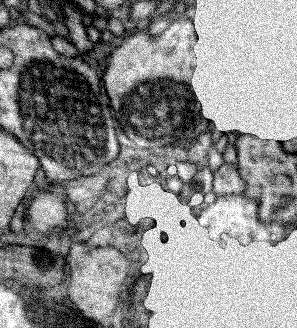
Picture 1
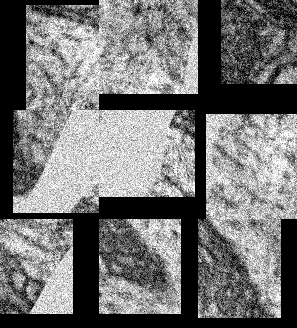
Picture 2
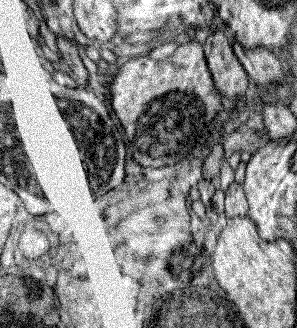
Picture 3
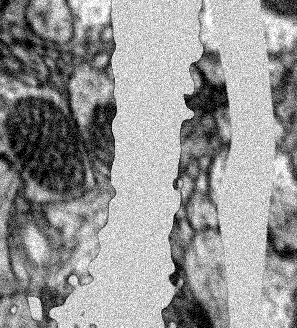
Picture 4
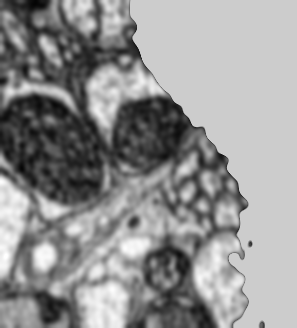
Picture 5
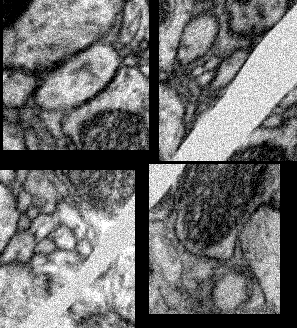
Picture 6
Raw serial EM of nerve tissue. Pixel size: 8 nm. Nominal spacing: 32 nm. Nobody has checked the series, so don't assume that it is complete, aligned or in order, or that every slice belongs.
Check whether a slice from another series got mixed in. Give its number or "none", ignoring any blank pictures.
2

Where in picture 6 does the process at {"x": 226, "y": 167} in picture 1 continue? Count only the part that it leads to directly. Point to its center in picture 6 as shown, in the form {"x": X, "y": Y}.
{"x": 18, "y": 249}

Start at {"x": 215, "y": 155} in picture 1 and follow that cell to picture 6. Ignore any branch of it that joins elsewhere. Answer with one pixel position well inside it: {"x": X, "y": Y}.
{"x": 41, "y": 225}

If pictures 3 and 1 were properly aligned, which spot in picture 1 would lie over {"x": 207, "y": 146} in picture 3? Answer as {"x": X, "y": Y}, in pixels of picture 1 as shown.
{"x": 195, "y": 137}

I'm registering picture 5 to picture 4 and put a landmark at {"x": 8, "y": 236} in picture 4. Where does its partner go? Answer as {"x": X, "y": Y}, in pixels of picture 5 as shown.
{"x": 19, "y": 250}

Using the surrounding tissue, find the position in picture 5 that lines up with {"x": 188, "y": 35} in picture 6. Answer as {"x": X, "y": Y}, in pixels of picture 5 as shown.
{"x": 87, "y": 5}

